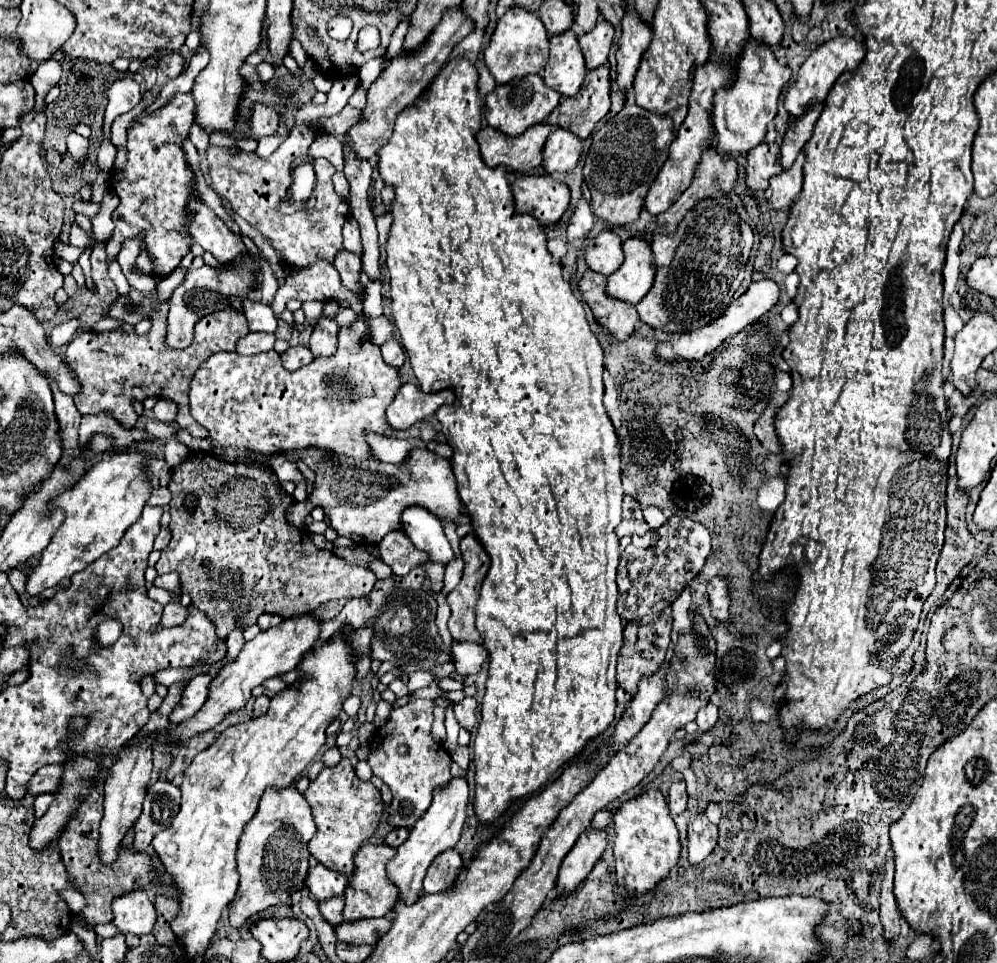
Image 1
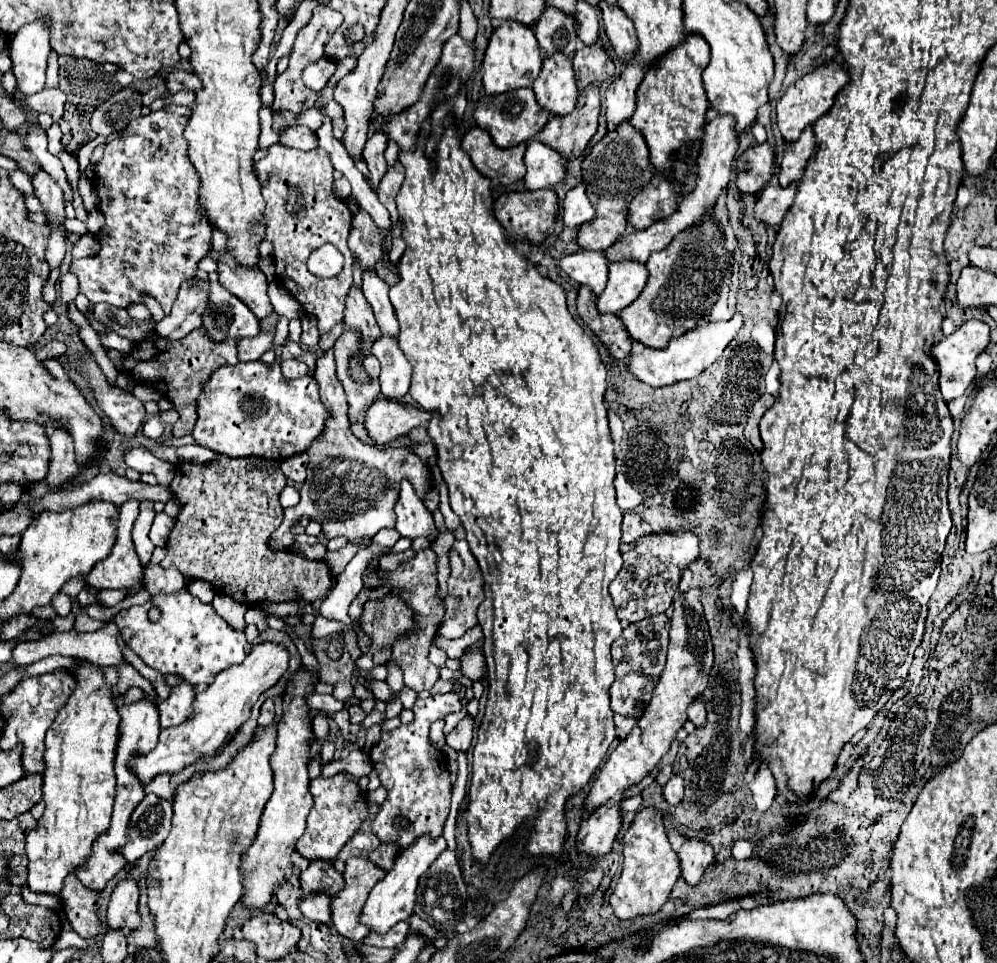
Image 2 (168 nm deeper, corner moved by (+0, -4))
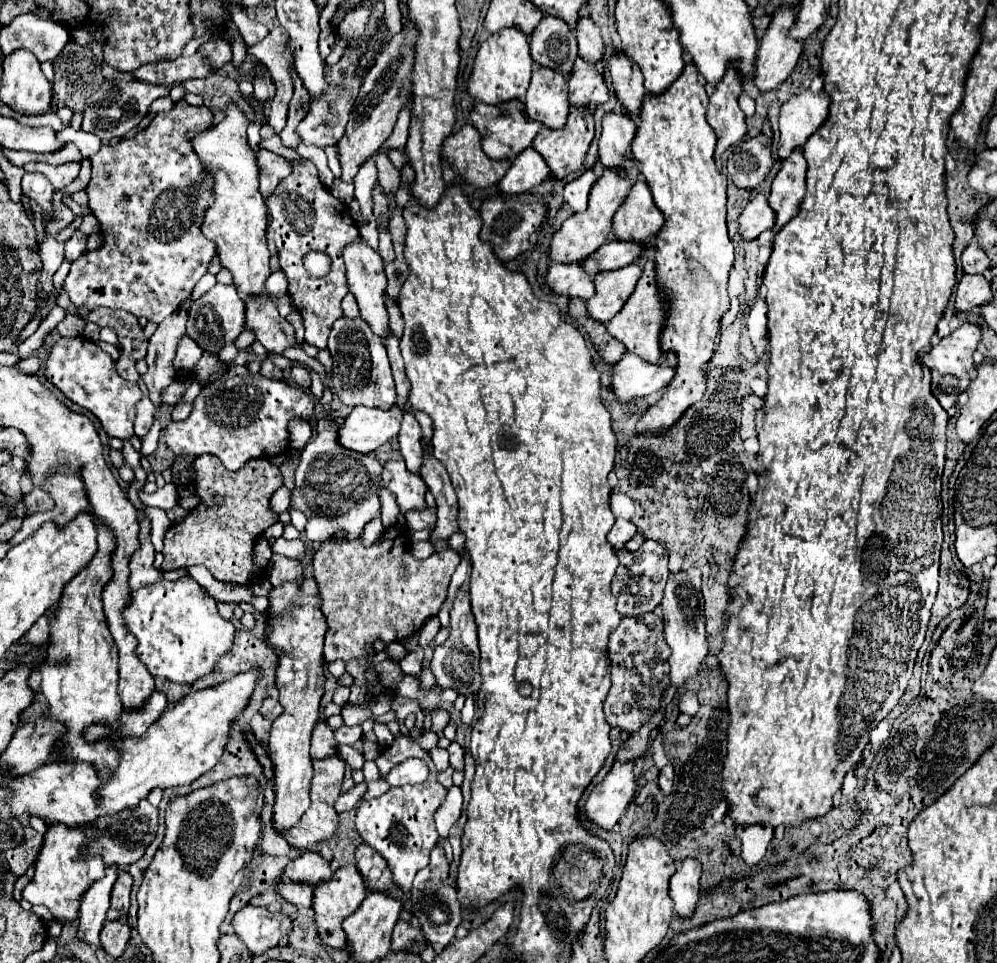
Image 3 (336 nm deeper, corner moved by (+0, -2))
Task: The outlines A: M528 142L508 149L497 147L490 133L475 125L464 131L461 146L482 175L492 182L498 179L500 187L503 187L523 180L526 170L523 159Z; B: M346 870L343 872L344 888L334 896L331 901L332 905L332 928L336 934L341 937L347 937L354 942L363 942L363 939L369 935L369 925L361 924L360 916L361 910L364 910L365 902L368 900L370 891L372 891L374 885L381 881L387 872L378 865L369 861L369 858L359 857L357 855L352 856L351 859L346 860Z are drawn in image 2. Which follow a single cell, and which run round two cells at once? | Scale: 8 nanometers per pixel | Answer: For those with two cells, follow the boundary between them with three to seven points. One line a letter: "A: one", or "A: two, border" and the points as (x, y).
A: one
B: one

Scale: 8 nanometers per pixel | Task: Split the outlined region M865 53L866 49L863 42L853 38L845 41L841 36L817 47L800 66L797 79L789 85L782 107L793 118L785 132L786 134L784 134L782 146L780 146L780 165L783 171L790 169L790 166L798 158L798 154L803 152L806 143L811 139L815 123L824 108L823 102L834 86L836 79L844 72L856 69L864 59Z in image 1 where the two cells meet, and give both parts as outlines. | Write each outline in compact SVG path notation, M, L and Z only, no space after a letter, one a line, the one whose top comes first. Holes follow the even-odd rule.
M843 36L836 37L817 47L815 51L806 58L803 65L797 74L797 79L789 85L784 98L784 105L782 108L788 112L788 115L795 120L798 117L803 117L804 112L812 108L814 105L823 103L828 95L830 89L840 75L844 72L856 69L864 59L866 53L863 42L854 40L853 38L843 40Z
M823 103L816 104L805 111L803 117L798 117L789 123L780 146L780 165L783 171L788 171L798 158L798 154L803 152L803 148L813 135L815 123L823 108Z

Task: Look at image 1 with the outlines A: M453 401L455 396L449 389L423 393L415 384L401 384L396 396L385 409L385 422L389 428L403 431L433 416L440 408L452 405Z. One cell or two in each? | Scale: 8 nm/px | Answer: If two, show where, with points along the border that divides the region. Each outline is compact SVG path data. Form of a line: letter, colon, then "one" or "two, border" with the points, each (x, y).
A: one

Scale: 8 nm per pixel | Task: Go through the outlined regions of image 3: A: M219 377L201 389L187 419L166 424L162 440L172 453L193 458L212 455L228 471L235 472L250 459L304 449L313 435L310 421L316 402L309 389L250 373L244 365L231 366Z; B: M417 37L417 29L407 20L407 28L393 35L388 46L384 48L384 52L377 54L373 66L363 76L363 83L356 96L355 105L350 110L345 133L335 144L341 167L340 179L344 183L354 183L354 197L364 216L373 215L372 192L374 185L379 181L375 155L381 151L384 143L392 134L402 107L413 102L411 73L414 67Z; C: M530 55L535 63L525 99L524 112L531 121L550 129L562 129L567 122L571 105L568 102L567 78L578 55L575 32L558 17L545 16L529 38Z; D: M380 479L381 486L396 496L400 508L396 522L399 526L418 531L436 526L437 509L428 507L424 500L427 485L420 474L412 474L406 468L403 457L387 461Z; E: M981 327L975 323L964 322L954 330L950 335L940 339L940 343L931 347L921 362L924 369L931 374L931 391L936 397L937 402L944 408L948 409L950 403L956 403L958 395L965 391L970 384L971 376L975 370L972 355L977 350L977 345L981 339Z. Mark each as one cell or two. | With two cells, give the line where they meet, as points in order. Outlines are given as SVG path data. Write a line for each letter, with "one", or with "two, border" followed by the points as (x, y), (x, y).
A: two, border (310, 420), (303, 417), (295, 417), (289, 422), (289, 436), (287, 439), (289, 449)
B: two, border (374, 156), (370, 156), (359, 167), (353, 177), (353, 181)
C: two, border (535, 65), (550, 66), (553, 69), (559, 70), (566, 78)
D: two, border (427, 506), (422, 509), (410, 509), (405, 514), (407, 525)
E: one

